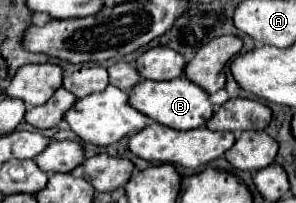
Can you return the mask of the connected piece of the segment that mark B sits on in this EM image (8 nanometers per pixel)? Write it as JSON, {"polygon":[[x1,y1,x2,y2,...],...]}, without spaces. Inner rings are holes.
{"polygon":[[178,77,172,81,140,81,138,85,132,87,130,95,128,95,128,105,132,105,134,109,138,109,140,113,144,113,146,117,154,119,160,125,168,125,172,129,196,129,196,127,204,127,206,121,212,117,214,107,208,99,208,93,204,89,200,89,198,85,194,85,192,81,188,81,186,77]]}

